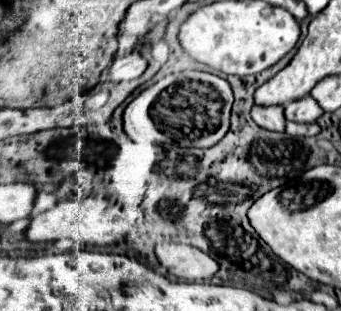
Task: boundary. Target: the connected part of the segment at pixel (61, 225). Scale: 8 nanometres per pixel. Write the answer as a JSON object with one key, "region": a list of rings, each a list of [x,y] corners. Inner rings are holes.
{"region":[[[86,197],[82,201],[60,201],[52,209],[32,217],[28,229],[26,229],[26,239],[30,243],[44,243],[44,241],[58,241],[58,239],[74,239],[80,245],[114,245],[126,239],[128,233],[128,221],[122,213],[122,209],[104,199],[104,197]]]}

